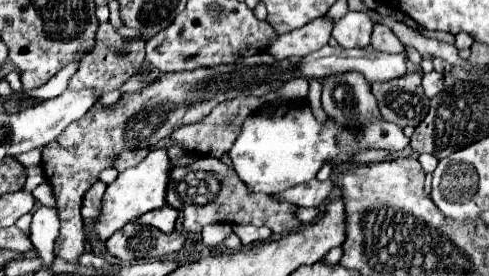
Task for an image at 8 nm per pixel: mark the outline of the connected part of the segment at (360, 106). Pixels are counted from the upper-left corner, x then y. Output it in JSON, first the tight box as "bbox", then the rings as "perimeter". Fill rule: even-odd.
{"bbox":[321,72,381,128],"perimeter":[[[345,72],[325,76],[321,80],[323,96],[321,106],[329,118],[343,126],[359,128],[371,118],[381,118],[371,84],[359,72]]]}

